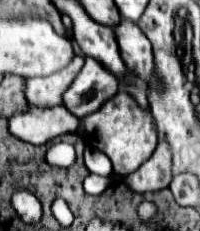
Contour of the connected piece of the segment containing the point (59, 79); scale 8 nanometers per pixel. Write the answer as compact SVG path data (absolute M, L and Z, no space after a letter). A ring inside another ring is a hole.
M75 55L67 67L61 71L47 75L47 77L35 77L35 79L25 79L25 97L29 103L37 107L53 107L61 103L63 91L71 85L71 79L79 73L83 67L85 59Z

